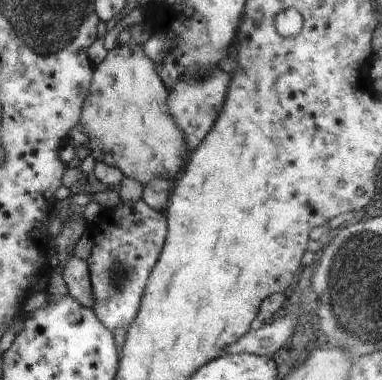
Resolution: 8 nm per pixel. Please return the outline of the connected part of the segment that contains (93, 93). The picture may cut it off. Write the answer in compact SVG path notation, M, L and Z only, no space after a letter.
M139 44L117 45L109 50L105 59L94 66L90 89L82 104L79 125L89 141L92 160L117 167L124 177L139 181L142 186L149 185L155 177L169 177L173 182L178 178L188 158L185 139L179 131L175 119L167 105L168 89L165 87L155 65L145 57Z

